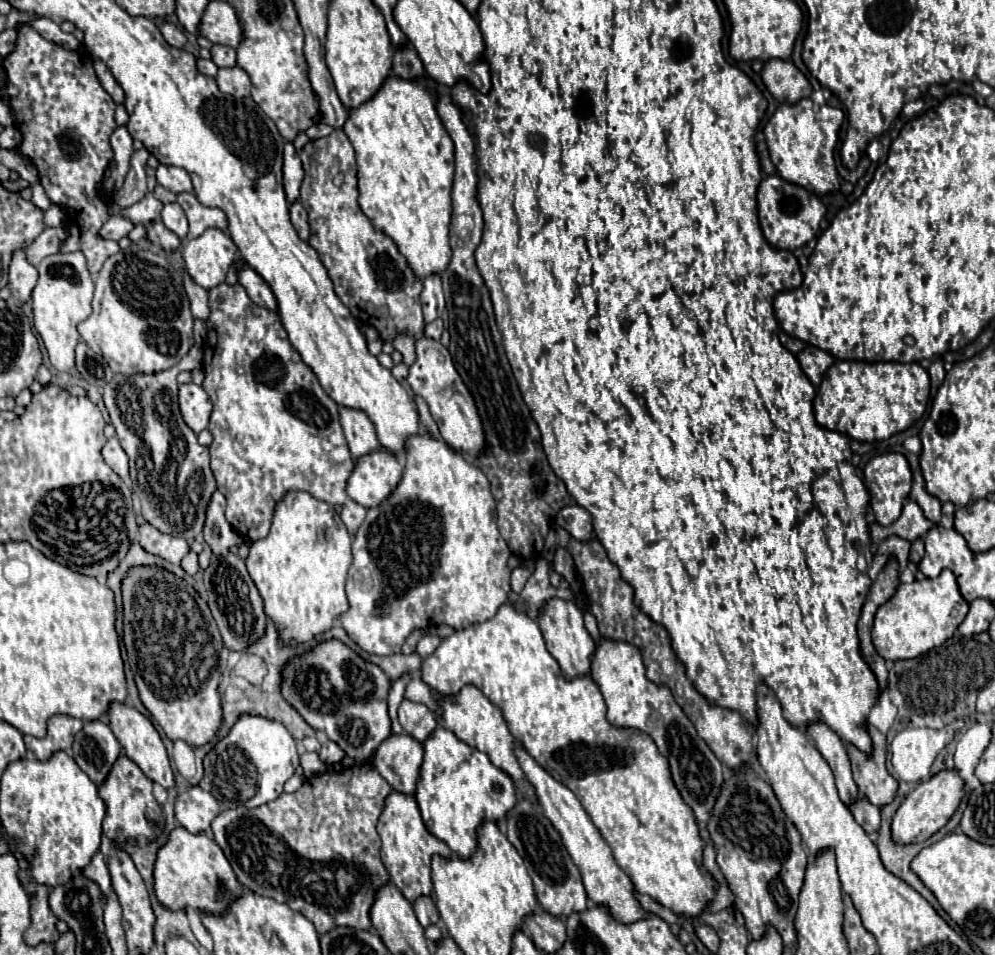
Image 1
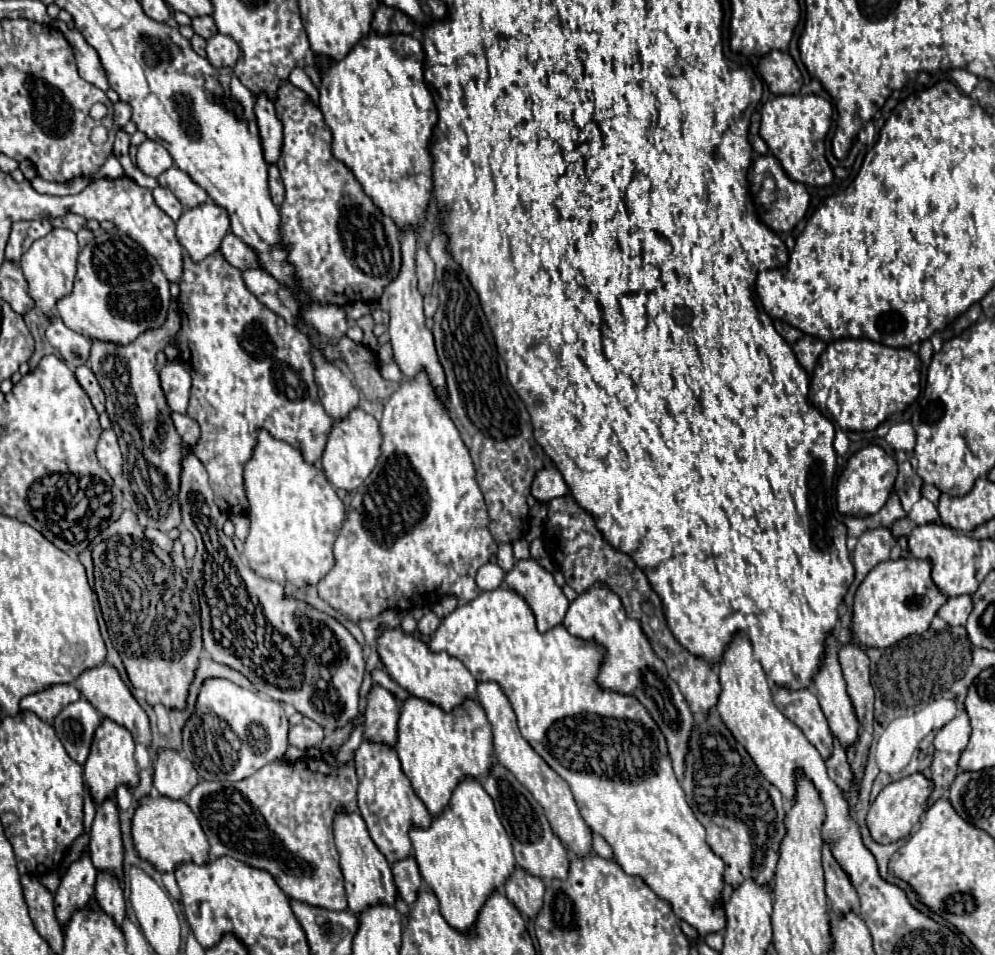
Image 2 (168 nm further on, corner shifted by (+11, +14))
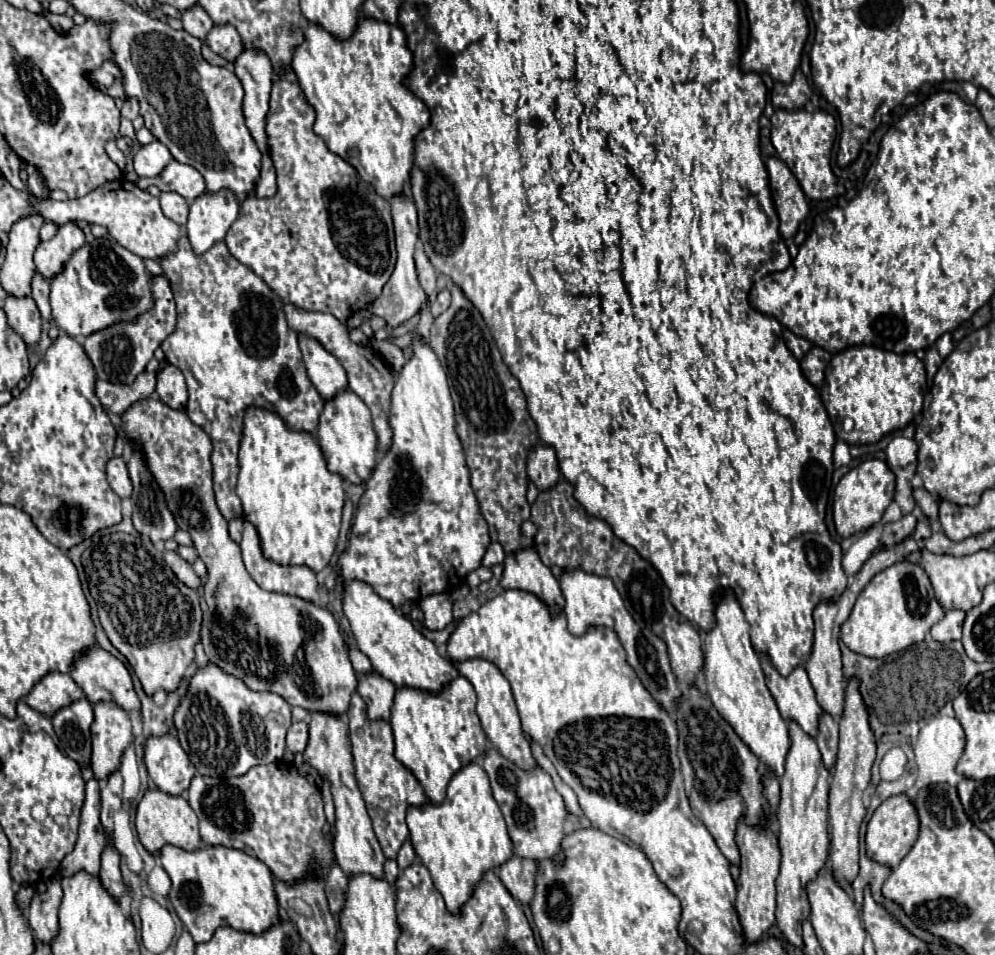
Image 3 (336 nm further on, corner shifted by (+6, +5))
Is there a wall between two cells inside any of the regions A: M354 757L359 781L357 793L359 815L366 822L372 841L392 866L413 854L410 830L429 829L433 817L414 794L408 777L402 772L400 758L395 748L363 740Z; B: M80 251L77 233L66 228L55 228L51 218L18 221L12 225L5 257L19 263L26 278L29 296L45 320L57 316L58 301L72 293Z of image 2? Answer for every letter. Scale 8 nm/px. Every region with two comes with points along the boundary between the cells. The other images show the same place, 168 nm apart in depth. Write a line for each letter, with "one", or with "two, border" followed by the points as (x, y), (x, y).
A: one
B: two, border (54, 228), (38, 238), (21, 255), (19, 262)

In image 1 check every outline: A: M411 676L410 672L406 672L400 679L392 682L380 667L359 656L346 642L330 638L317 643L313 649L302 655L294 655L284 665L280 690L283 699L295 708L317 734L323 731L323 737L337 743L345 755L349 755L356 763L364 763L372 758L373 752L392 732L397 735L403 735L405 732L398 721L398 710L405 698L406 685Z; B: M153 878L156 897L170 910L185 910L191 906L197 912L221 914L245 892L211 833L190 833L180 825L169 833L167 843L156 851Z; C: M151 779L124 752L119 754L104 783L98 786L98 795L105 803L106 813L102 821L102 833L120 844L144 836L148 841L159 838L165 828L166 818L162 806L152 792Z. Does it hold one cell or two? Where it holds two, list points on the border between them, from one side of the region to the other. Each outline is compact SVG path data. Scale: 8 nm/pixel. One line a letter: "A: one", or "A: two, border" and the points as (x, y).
A: two, border (392, 682), (386, 697), (386, 712), (390, 719), (392, 731)
B: one
C: one

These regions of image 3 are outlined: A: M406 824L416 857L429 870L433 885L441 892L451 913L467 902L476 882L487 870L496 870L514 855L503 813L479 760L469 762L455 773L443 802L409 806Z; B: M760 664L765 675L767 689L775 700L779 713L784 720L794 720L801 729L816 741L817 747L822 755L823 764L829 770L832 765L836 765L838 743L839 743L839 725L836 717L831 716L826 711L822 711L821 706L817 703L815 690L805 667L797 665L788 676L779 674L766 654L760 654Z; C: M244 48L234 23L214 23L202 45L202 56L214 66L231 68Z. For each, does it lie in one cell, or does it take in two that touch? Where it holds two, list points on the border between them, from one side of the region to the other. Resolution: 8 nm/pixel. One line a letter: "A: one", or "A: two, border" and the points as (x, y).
A: one
B: two, border (822, 711), (818, 717), (814, 739)
C: two, border (203, 44), (210, 47), (230, 64)

